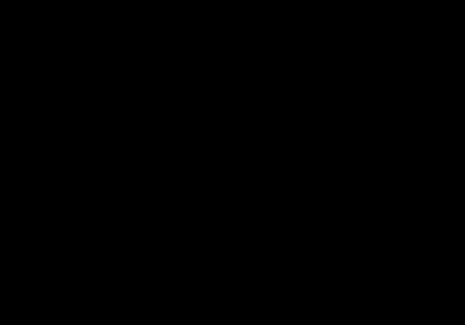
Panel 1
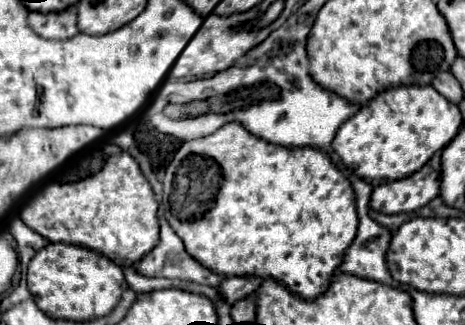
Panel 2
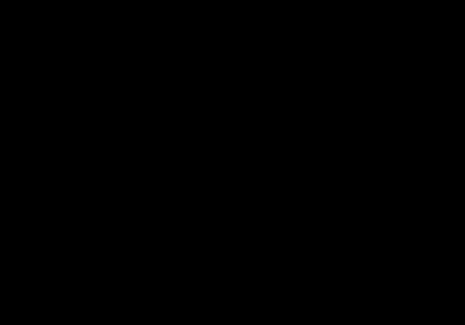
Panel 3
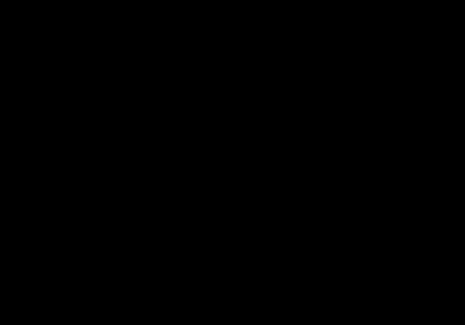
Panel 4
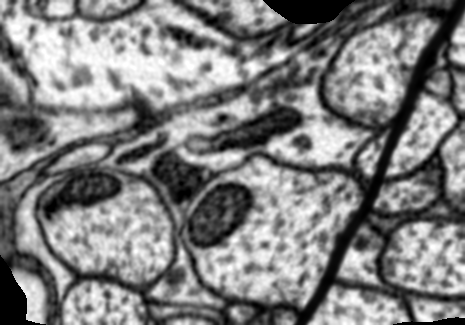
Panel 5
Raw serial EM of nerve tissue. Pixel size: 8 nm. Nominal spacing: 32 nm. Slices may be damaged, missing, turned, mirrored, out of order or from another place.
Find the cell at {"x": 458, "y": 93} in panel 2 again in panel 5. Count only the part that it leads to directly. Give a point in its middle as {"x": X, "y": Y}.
{"x": 440, "y": 83}

